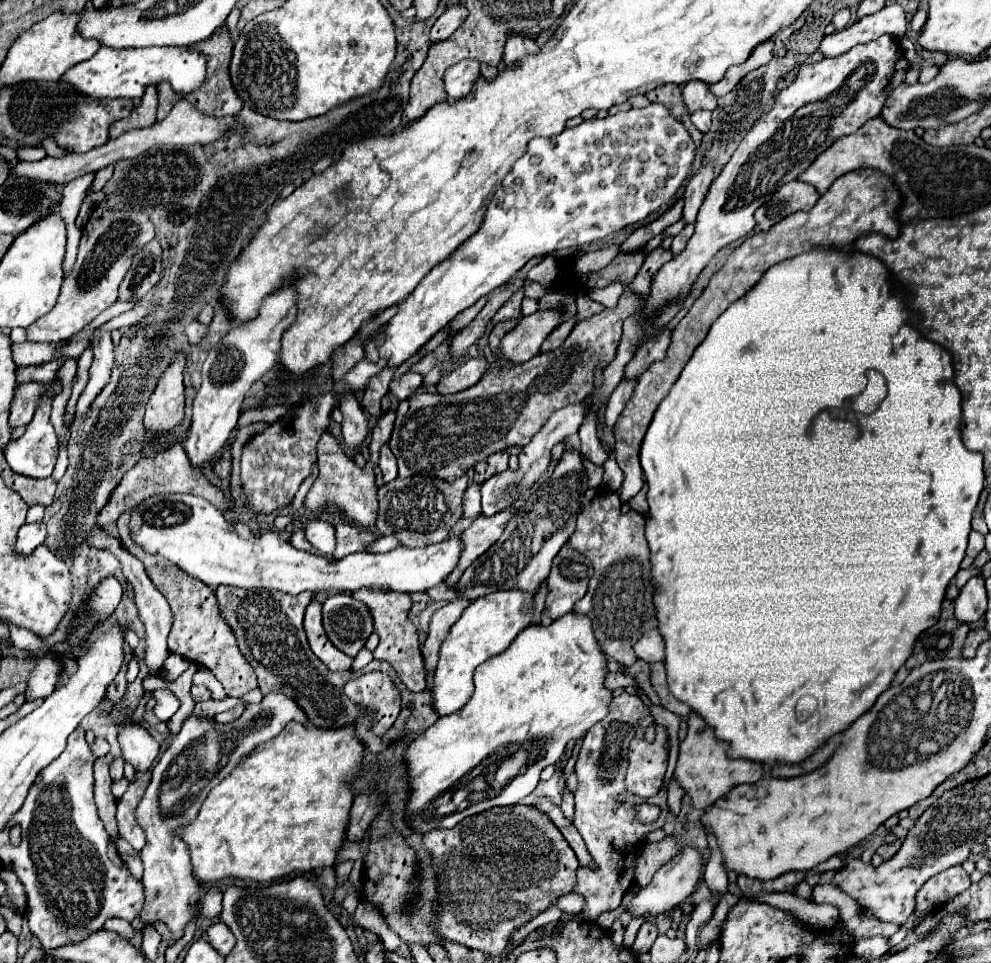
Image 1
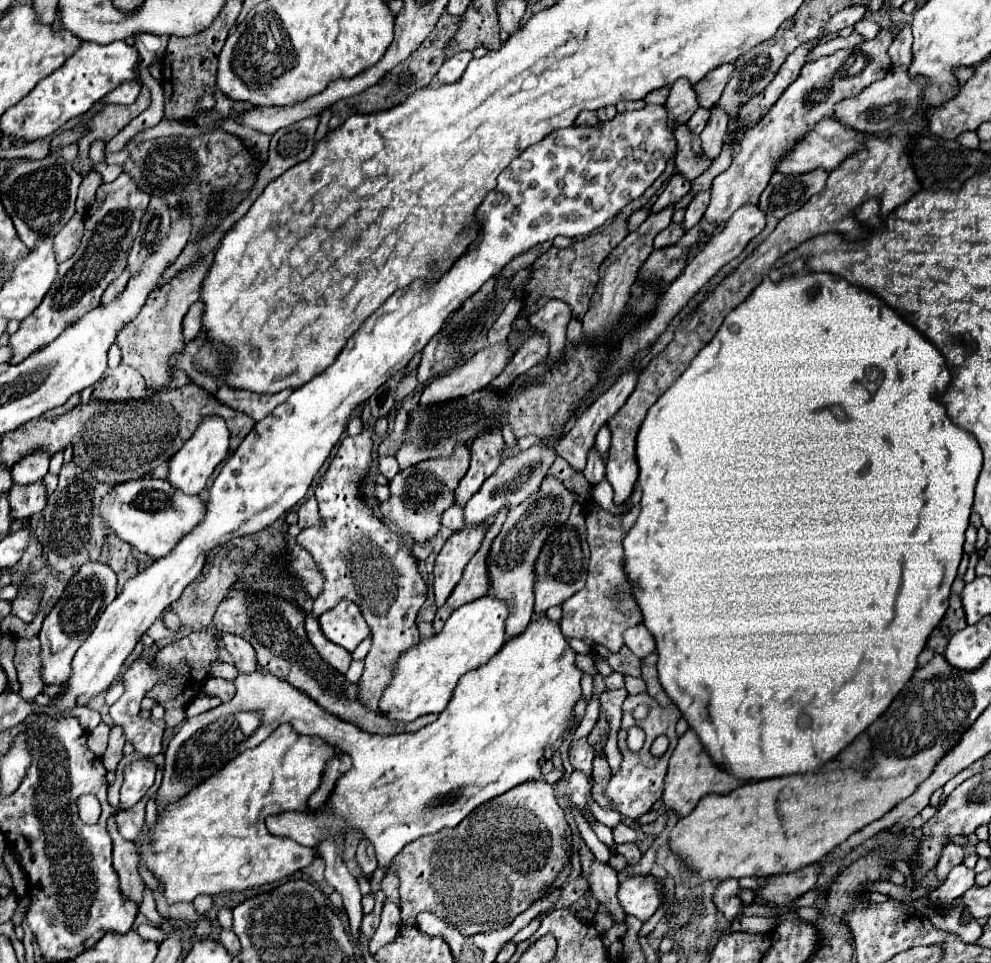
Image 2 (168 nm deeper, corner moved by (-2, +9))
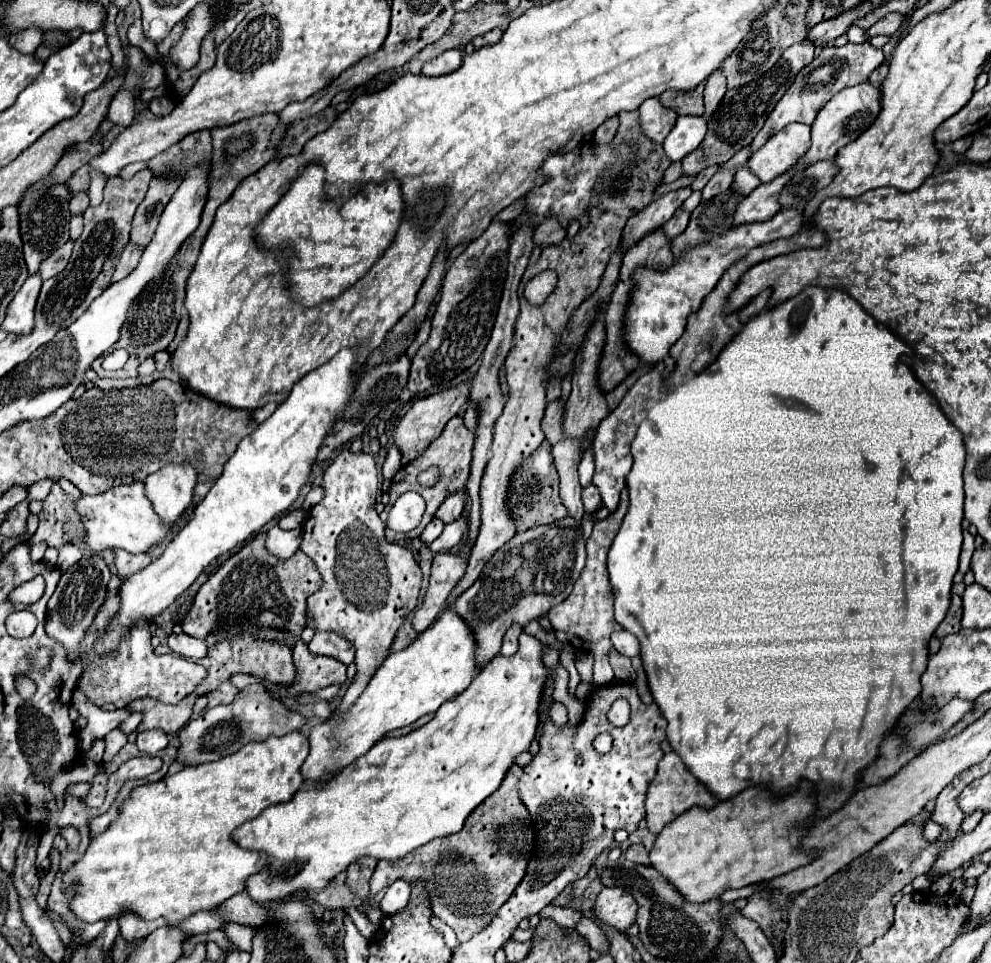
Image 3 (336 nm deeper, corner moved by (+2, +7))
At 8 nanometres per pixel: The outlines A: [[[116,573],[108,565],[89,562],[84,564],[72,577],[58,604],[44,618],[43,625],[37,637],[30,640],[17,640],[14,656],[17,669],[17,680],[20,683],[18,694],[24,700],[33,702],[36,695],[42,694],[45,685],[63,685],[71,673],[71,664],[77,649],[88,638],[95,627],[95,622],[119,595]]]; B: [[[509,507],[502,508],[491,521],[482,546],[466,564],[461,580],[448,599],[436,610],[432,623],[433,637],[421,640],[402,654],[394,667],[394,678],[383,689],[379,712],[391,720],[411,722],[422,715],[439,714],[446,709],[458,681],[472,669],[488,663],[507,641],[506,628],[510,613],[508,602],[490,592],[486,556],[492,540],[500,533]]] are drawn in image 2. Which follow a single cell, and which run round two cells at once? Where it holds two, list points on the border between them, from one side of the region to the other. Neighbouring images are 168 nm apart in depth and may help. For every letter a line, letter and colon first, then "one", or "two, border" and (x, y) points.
A: two, border (37, 637), (38, 672), (45, 684)
B: two, border (489, 592), (460, 605), (445, 620), (441, 629), (435, 634)

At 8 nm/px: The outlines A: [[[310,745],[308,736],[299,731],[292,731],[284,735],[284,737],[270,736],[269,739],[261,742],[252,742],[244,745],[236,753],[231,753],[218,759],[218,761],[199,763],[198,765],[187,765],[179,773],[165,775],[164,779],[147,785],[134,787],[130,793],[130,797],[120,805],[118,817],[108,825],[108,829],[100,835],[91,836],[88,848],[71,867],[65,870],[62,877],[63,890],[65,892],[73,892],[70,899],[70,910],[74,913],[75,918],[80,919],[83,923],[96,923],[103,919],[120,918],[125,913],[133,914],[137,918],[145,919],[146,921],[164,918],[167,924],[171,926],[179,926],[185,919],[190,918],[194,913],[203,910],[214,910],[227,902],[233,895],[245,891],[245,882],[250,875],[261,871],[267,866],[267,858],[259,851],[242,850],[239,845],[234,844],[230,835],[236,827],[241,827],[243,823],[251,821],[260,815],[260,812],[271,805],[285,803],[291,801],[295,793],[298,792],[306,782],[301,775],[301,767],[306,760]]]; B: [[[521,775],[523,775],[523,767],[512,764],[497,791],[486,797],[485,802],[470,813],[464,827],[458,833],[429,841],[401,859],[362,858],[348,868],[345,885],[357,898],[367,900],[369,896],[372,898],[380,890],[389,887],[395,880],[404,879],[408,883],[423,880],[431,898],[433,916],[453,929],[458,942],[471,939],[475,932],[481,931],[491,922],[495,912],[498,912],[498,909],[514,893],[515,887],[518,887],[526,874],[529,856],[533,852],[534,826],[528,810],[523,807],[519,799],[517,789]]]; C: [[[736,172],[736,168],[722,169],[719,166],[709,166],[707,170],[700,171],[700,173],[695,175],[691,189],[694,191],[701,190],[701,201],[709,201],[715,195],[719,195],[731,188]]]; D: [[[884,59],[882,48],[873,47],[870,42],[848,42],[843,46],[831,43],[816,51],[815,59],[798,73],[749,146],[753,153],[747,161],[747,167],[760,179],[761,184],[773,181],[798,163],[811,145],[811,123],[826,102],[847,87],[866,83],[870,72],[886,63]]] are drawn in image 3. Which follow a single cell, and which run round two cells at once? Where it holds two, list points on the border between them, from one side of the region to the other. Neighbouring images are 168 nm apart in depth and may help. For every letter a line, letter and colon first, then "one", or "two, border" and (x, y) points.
A: one
B: two, border (378, 860), (368, 881), (367, 891), (369, 895)
C: two, border (719, 167), (709, 179), (701, 190)
D: two, border (810, 125), (798, 121), (787, 124), (752, 151)

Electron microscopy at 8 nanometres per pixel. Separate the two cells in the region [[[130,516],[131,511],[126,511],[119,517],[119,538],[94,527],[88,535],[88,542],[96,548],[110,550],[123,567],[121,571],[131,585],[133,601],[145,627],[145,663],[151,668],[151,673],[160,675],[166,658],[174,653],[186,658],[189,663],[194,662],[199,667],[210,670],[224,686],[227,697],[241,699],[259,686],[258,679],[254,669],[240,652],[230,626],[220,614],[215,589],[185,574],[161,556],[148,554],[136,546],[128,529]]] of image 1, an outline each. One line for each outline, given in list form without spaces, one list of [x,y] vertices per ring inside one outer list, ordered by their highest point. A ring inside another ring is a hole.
[[[126,511],[117,521],[119,540],[133,556],[143,562],[146,574],[152,579],[152,583],[162,592],[170,605],[173,624],[167,639],[168,651],[186,658],[189,663],[194,662],[199,667],[207,668],[224,686],[227,697],[235,697],[236,700],[241,699],[245,694],[259,686],[258,679],[254,669],[240,652],[230,626],[220,614],[215,589],[198,581],[197,578],[185,574],[178,567],[163,560],[161,556],[148,554],[136,546],[130,538],[128,529],[130,516],[131,511]]]
[[[94,527],[88,535],[88,542],[96,548],[100,547],[100,549],[110,550],[110,552],[115,554],[115,557],[120,561],[123,567],[121,568],[121,571],[131,585],[131,591],[134,593],[133,601],[138,608],[137,613],[139,614],[139,618],[142,620],[141,622],[146,631],[145,663],[151,668],[152,674],[160,675],[161,670],[164,667],[164,662],[171,653],[168,651],[167,639],[172,629],[173,615],[168,601],[157,586],[152,583],[152,579],[148,577],[148,574],[146,574],[143,562],[136,558],[136,556],[133,556],[133,554],[123,546],[123,543],[121,543],[119,538],[114,538],[114,536],[109,535],[103,529]]]

